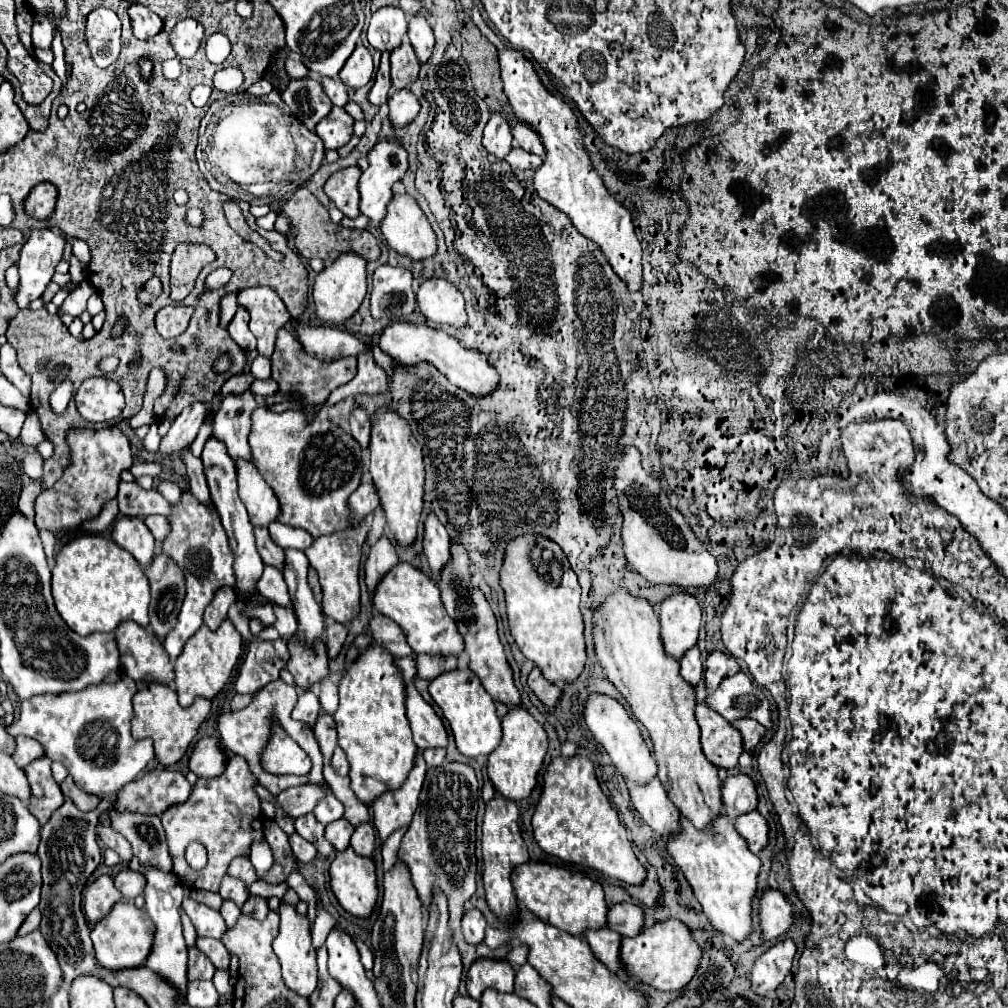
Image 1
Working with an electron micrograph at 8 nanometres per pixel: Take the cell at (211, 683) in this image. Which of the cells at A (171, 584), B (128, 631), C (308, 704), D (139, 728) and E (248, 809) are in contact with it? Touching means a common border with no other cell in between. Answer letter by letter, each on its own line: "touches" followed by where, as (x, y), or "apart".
A: apart
B: touches (174, 674)
C: apart
D: touches (192, 702)
E: apart

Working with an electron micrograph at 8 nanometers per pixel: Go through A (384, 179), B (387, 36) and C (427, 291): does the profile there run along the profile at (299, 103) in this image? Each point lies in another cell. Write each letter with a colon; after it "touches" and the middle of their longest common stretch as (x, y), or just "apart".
A: apart
B: apart
C: apart

